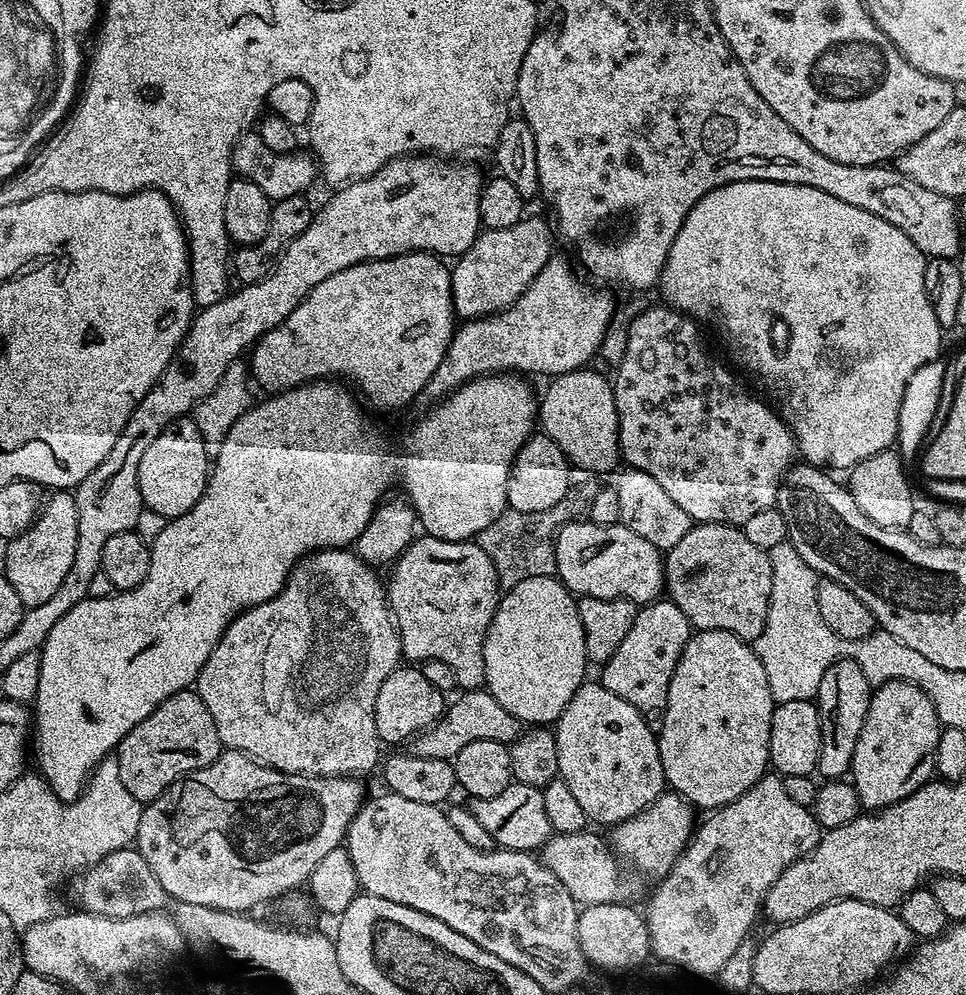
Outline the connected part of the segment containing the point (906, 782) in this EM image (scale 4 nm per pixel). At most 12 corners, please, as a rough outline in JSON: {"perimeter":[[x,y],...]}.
{"perimeter":[[918,686],[873,691],[850,783],[879,810],[933,779],[942,731]]}

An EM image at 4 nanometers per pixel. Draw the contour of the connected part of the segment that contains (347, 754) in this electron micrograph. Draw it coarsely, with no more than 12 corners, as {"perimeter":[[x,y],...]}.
{"perimeter":[[348,548],[232,619],[194,691],[225,749],[303,776],[381,763],[401,667]]}

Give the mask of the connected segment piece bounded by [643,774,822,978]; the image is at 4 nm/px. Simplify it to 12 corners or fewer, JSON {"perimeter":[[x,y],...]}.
{"perimeter":[[766,774],[692,833],[643,913],[651,955],[719,977],[820,842]]}

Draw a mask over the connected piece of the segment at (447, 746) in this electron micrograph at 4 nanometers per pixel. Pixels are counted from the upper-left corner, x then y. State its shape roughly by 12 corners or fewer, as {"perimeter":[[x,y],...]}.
{"perimeter":[[468,690],[410,744],[452,760],[474,742],[511,745],[522,725],[487,690]]}

